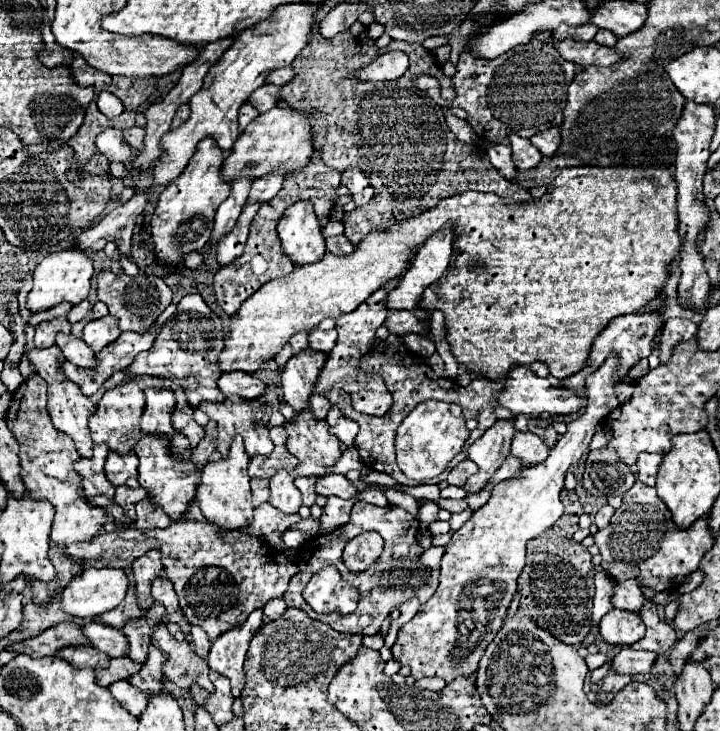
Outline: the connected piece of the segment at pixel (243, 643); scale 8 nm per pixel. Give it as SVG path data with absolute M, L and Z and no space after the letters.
M253 611L241 627L235 627L213 641L207 663L211 671L217 671L219 675L225 675L231 681L233 697L239 697L243 691L245 685L243 661L249 649L249 641L259 631L259 627L261 627L261 611Z

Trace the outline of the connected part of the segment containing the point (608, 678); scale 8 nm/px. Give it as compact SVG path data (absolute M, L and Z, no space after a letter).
M609 671L609 673L605 675L605 679L603 679L603 687L601 687L601 689L603 689L605 693L617 693L617 691L621 691L629 681L631 681L629 675L617 675L617 673Z

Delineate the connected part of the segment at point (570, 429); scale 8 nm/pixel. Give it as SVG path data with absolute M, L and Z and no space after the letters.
M609 357L587 377L587 405L583 413L567 425L567 433L559 437L549 457L533 467L521 467L517 477L497 483L491 499L477 509L445 545L437 591L399 631L391 649L397 663L411 667L413 679L441 677L451 683L457 677L475 675L479 659L501 629L513 593L517 591L517 579L525 567L527 541L547 531L563 515L559 493L567 469L577 469L595 427L619 405L615 385L621 383L621 379L615 379L615 373L617 357Z

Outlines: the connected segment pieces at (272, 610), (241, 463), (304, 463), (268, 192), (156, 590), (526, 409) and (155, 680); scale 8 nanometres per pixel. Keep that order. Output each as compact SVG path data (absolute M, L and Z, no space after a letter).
M271 599L271 601L263 607L263 623L269 623L269 621L279 619L285 609L287 609L287 605L285 605L283 599Z
M235 437L229 457L223 461L209 461L201 471L201 485L197 489L197 503L207 519L207 523L215 525L219 533L229 533L245 527L245 523L253 521L253 505L251 505L251 485L247 475L249 455L245 453L241 437Z
M303 411L293 423L287 423L285 429L289 433L287 449L299 459L295 475L329 475L329 467L341 457L341 445L339 439L327 431L327 421L317 421L311 411Z
M271 173L271 175L265 175L265 177L261 177L261 179L255 179L247 203L253 203L253 201L265 203L265 201L269 201L269 199L281 189L283 179L285 179L285 177L279 175L279 173Z
M161 577L161 579L155 579L153 583L153 589L151 589L151 595L157 603L161 603L167 611L167 621L175 621L179 623L181 631L185 633L185 641L193 643L193 637L191 637L191 625L187 623L187 619L183 617L183 611L179 607L179 601L177 601L177 595L175 595L175 589L173 585L169 583L169 579Z
M513 367L513 371L509 371L509 375L507 375L507 379L503 383L505 383L505 389L497 397L499 405L507 407L515 415L519 415L519 413L525 413L525 415L537 413L539 415L539 413L547 411L547 413L557 415L557 417L567 417L567 415L577 415L585 405L583 395L573 393L569 389L553 387L547 379L537 377L529 367Z
M151 645L147 663L141 667L141 671L137 675L133 675L129 679L129 683L147 695L157 695L157 693L165 691L165 687L163 687L163 679L165 679L163 665L165 665L165 655L157 647Z

